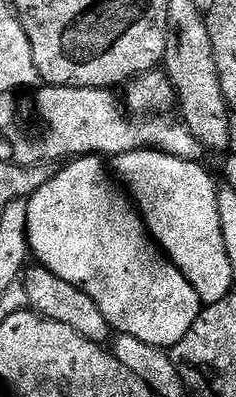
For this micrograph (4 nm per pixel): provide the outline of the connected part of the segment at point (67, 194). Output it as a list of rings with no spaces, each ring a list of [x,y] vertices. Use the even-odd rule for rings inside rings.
[[[96,155],[86,157],[78,157],[67,162],[68,165],[64,170],[53,172],[50,183],[46,183],[46,187],[42,187],[32,197],[27,198],[28,202],[28,247],[33,258],[37,257],[39,264],[43,268],[49,269],[58,279],[66,279],[66,283],[70,283],[75,289],[80,289],[86,295],[90,295],[90,299],[94,299],[94,303],[98,303],[98,311],[102,311],[102,315],[106,315],[109,326],[113,330],[125,333],[126,335],[134,335],[134,339],[142,339],[142,343],[150,343],[154,347],[165,351],[171,350],[173,345],[177,345],[182,339],[182,335],[186,335],[186,331],[190,331],[190,327],[198,319],[202,302],[200,296],[194,291],[194,287],[190,287],[190,283],[186,279],[186,275],[182,275],[182,271],[178,271],[178,267],[172,261],[164,256],[159,245],[153,241],[148,233],[148,228],[144,226],[144,219],[140,216],[135,204],[130,200],[127,192],[114,180],[113,174],[103,165],[101,158]]]

